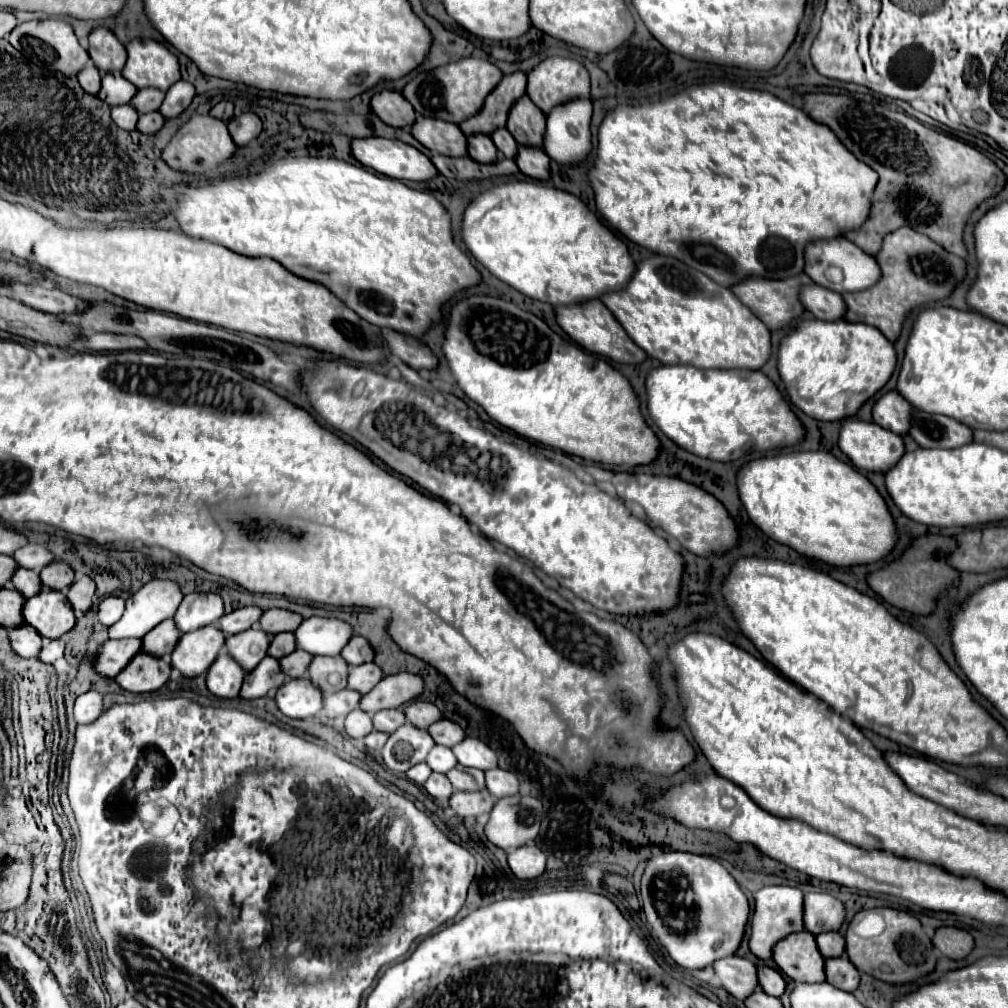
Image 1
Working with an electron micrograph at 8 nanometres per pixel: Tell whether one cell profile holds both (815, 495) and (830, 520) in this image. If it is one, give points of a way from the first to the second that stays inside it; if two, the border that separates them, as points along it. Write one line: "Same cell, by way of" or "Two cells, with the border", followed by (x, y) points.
Same cell, by way of (823, 516)

